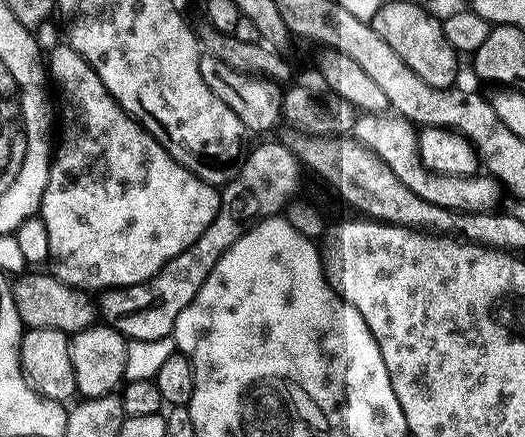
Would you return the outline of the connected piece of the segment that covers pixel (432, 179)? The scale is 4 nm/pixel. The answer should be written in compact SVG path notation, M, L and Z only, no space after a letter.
M395 113L361 114L354 130L355 138L365 143L372 152L394 172L394 177L410 189L422 201L439 207L441 211L455 213L455 211L468 211L467 213L492 213L497 210L500 203L502 186L497 179L487 173L474 175L439 175L422 161L420 156L420 136L417 124L402 118Z

